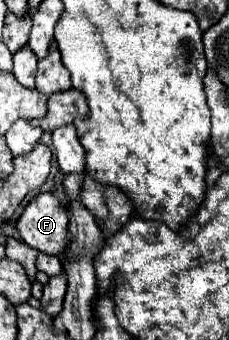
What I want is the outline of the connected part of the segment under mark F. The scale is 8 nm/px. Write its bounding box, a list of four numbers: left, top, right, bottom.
[17,193,69,255]

